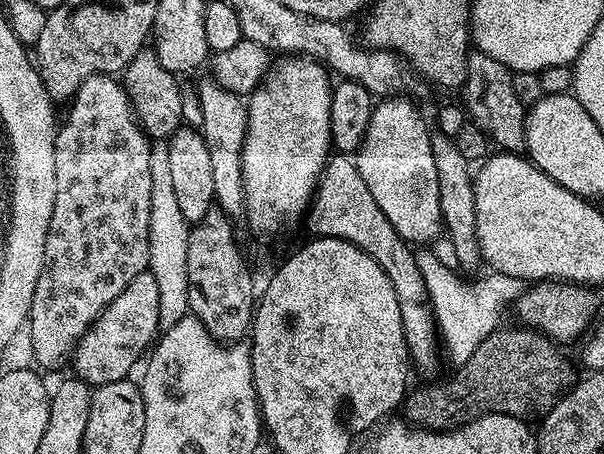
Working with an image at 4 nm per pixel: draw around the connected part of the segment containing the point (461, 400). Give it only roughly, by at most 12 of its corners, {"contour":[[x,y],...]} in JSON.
{"contour":[[498,327],[403,402],[422,429],[537,419],[575,384],[560,348]]}

